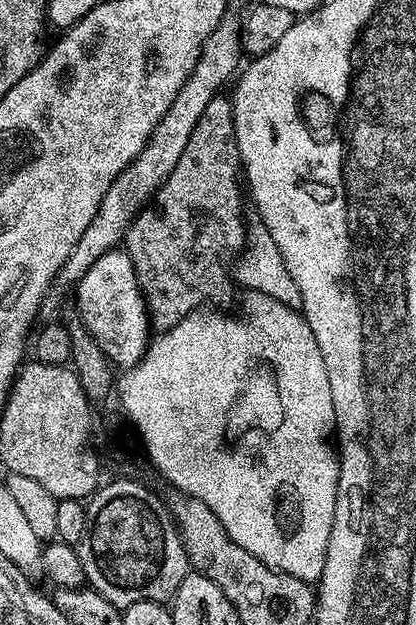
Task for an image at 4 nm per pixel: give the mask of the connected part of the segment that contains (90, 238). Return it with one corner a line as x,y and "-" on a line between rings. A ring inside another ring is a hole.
222,19
217,28
206,37
195,65
189,71
183,88
172,101
171,108
153,129
151,137
136,160
116,177
103,196
97,216
87,226
87,231
79,238
71,254
64,261
61,269
63,278
67,277
71,282
81,279
99,256
105,255
124,239
125,231
144,206
147,197
157,193
167,176
174,170
175,164
179,162
183,149
187,146
187,140
190,139
191,132
194,131
195,124
199,122
199,117
207,108
207,104
222,91
221,86
231,74
238,71
239,58
241,54
243,55
243,43
240,29
235,28
228,20

